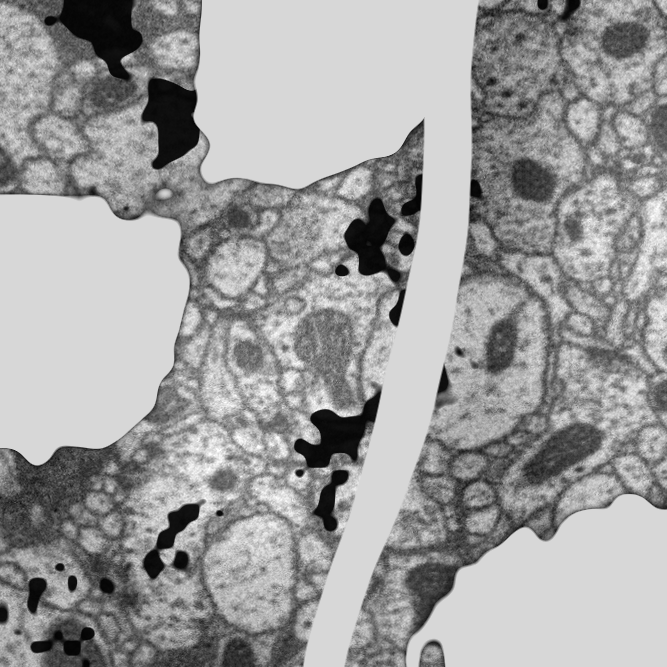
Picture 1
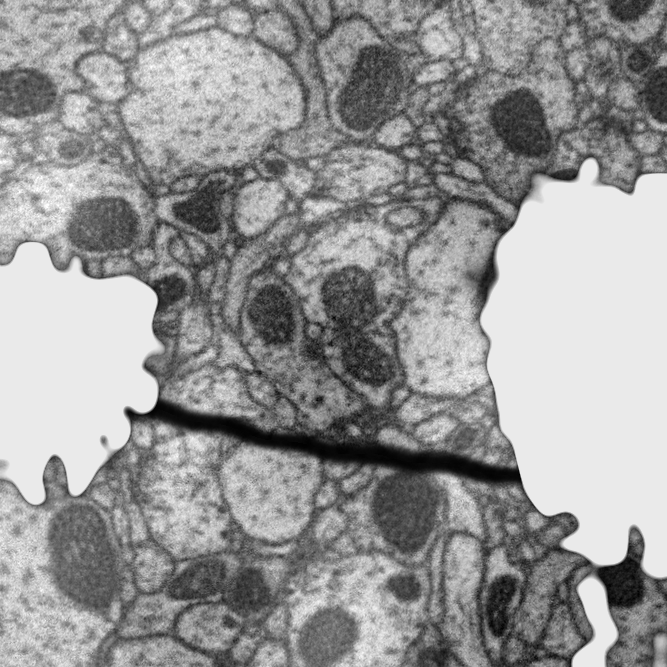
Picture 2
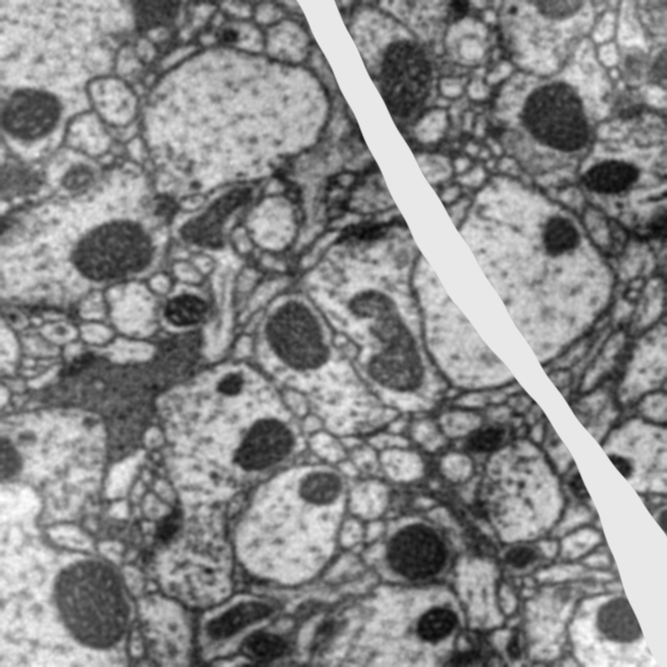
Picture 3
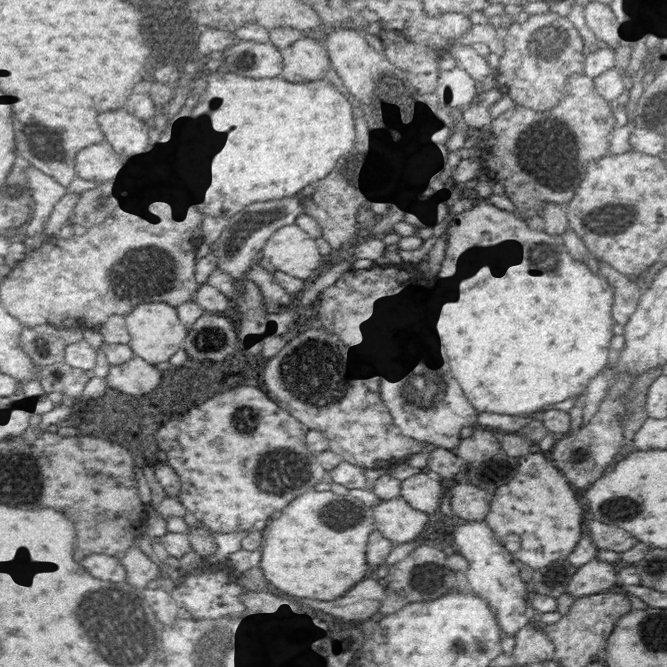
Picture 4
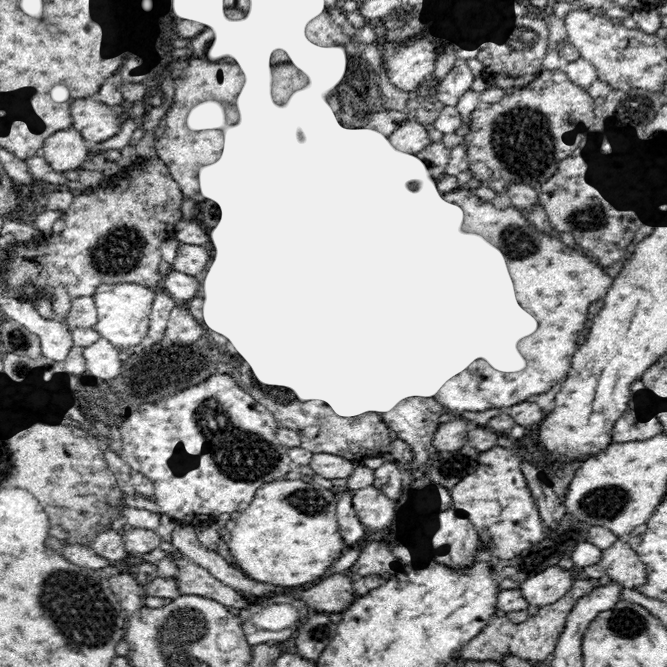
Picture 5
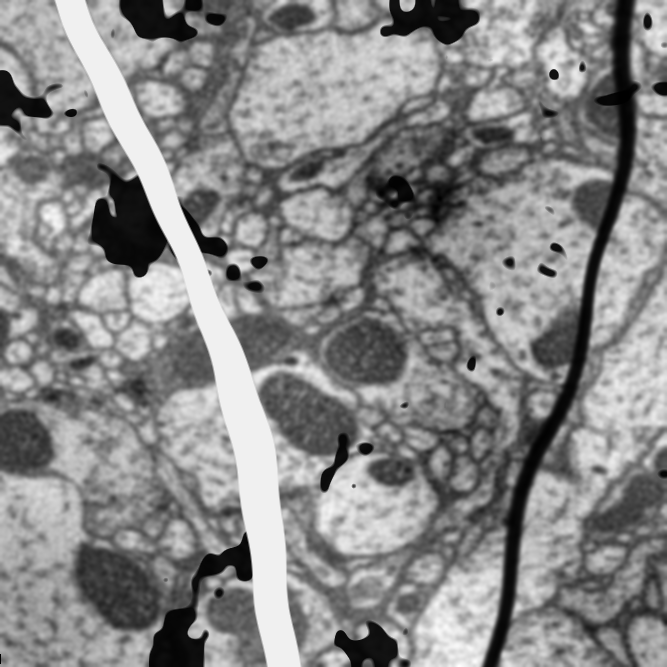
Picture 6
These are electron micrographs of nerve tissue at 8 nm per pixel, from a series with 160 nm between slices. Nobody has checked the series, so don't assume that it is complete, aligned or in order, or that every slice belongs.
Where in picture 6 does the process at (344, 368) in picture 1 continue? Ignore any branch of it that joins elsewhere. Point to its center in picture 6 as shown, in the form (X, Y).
(415, 286)

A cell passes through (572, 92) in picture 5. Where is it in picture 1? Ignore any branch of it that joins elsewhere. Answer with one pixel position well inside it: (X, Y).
(513, 172)

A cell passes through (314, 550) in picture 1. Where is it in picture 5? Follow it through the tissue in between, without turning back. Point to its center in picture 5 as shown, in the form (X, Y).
(377, 512)

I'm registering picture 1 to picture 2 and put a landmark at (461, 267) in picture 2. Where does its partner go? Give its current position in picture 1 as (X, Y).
(477, 313)

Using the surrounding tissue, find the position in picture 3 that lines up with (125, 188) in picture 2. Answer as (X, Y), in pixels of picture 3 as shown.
(132, 218)

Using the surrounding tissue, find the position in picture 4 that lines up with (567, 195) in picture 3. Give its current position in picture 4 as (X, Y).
(557, 243)

